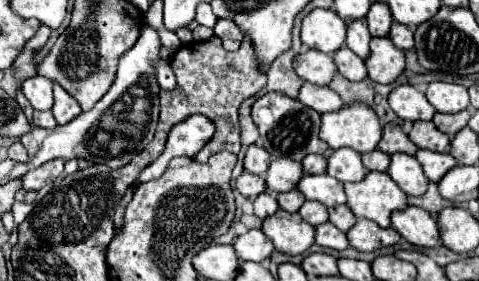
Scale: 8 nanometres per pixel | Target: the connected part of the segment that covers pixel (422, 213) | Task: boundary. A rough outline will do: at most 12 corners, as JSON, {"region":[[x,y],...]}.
{"region":[[419,206],[391,214],[391,226],[411,244],[439,244],[437,220]]}

